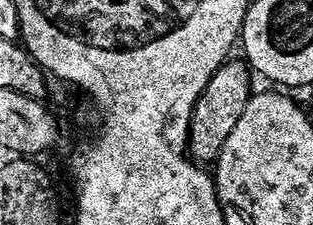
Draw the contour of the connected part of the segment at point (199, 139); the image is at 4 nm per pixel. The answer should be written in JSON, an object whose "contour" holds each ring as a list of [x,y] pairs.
{"contour":[[[227,58],[226,62],[216,69],[216,73],[212,73],[208,85],[202,90],[192,109],[188,155],[189,158],[202,165],[210,165],[217,160],[224,141],[228,141],[228,133],[232,133],[236,121],[240,121],[240,113],[244,113],[244,105],[248,105],[252,94],[252,88],[250,88],[251,68],[245,58],[234,58]]]}

